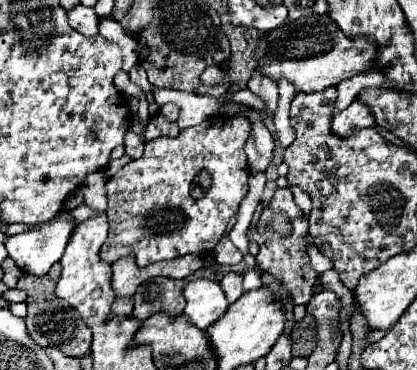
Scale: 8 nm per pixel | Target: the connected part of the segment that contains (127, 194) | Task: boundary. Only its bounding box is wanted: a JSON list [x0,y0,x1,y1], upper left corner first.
[100,116,250,266]

